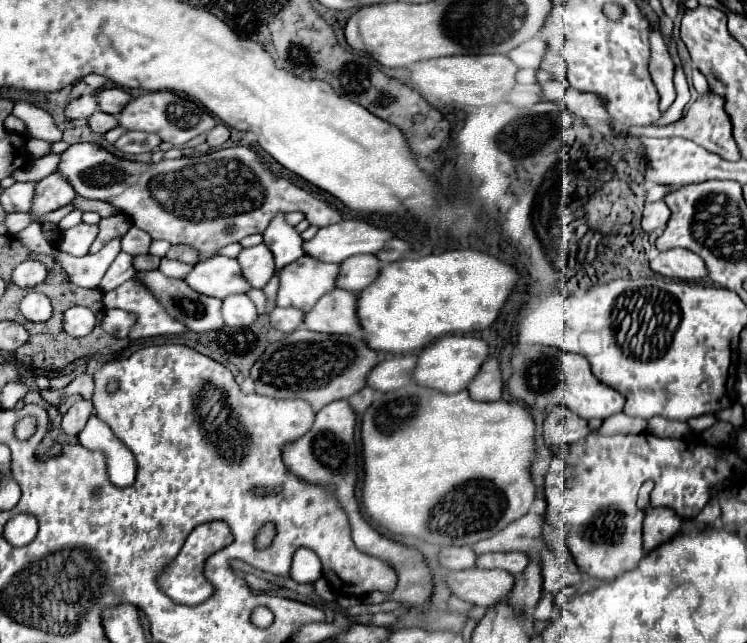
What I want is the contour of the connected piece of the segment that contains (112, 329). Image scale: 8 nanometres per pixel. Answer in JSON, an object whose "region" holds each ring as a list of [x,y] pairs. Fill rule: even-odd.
{"region":[[[107,310],[101,320],[101,328],[113,338],[127,338],[131,326],[135,324],[135,316],[125,310]]]}

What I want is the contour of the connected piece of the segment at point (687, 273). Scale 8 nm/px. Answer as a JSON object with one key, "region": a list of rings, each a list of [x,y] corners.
{"region":[[[673,248],[673,250],[657,254],[649,262],[649,266],[657,274],[679,278],[679,280],[699,280],[707,276],[703,260],[697,254],[683,248]]]}

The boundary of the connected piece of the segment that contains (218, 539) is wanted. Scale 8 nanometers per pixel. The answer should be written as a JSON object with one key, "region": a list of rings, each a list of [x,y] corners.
{"region":[[[207,522],[197,526],[189,538],[185,540],[185,546],[181,548],[181,552],[177,554],[177,558],[173,562],[169,562],[165,566],[165,570],[157,576],[157,586],[177,604],[185,604],[185,606],[197,606],[203,604],[205,600],[209,600],[215,592],[213,584],[205,580],[203,576],[203,562],[207,556],[211,556],[213,552],[229,546],[233,542],[233,534],[229,530],[229,526],[225,522]]]}

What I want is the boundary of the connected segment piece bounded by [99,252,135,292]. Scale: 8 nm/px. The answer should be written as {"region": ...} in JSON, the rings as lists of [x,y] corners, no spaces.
{"region":[[[121,252],[121,254],[113,260],[113,264],[109,266],[109,270],[107,270],[107,274],[103,276],[99,288],[101,288],[101,292],[115,290],[117,286],[121,286],[123,282],[131,280],[133,276],[135,276],[135,268],[131,266],[131,256],[125,254],[125,252]]]}

